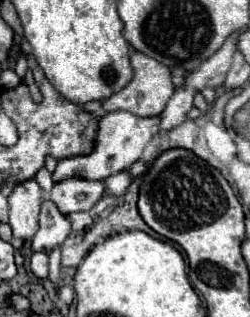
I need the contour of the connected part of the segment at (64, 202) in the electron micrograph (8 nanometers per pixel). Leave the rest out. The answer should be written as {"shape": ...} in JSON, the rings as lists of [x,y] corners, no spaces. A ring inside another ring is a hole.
{"shape":[[[66,179],[66,183],[56,183],[50,191],[50,201],[56,203],[62,215],[70,215],[76,211],[88,211],[104,191],[104,183],[88,181],[88,179]]]}

